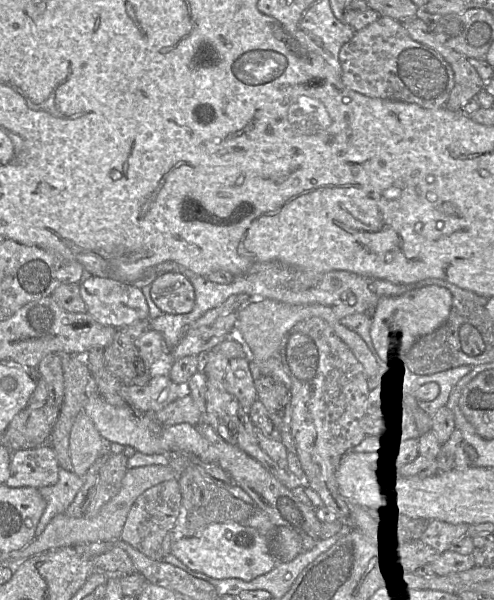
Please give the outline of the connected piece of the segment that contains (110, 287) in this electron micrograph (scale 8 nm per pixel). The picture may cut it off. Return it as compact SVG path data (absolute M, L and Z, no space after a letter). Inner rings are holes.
M91 276L79 283L79 289L87 313L101 325L122 328L149 319L146 298L135 284L123 283L110 277Z

